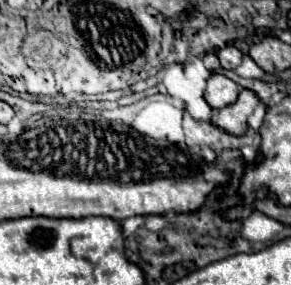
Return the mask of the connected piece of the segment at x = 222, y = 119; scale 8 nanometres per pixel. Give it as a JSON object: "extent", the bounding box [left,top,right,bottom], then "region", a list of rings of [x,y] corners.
{"extent":[211,89,259,135],"region":[[[239,89],[237,101],[223,109],[215,109],[211,123],[225,129],[231,135],[243,135],[247,131],[247,117],[255,111],[257,105],[259,105],[259,97],[255,91]]]}

